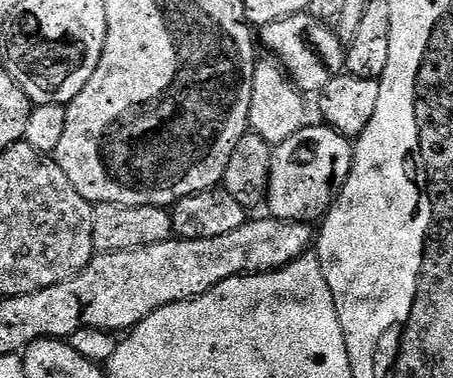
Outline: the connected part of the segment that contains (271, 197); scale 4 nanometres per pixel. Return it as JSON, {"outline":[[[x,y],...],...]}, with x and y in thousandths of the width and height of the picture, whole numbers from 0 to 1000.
{"outline":[[[671,333],[603,392],[589,511],[592,569],[600,579],[649,582],[662,593],[706,585],[740,526],[740,500],[751,503],[766,481],[779,447],[781,384],[755,349],[706,336]]]}

